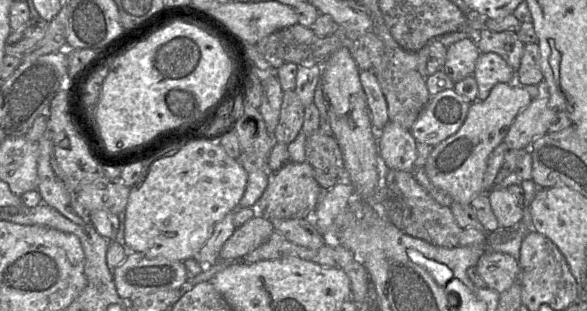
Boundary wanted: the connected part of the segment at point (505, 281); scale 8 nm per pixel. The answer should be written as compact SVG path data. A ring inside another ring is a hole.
M485 251L476 268L486 283L486 287L499 294L507 291L519 281L520 268L517 259L506 253Z

